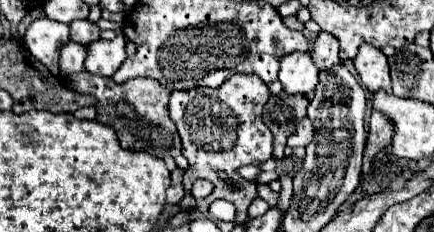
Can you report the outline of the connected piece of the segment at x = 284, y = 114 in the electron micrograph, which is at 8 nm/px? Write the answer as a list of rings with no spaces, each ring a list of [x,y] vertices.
[[[279,93],[271,95],[265,109],[263,109],[263,121],[273,133],[273,157],[283,159],[283,149],[287,143],[287,137],[293,135],[297,129],[297,123],[307,117],[309,99],[305,95],[289,95]]]

